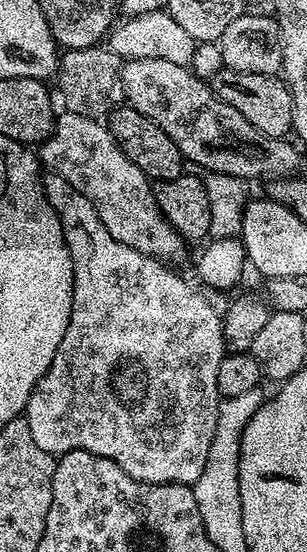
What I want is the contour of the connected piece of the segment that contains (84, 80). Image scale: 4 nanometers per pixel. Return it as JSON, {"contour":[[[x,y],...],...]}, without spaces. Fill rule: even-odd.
{"contour":[[[97,46],[95,48],[70,48],[60,57],[58,69],[58,81],[60,80],[60,92],[64,95],[64,108],[76,116],[88,116],[92,120],[100,120],[107,117],[115,108],[125,103],[124,87],[120,81],[120,69],[122,57],[112,51],[108,46]]]}

